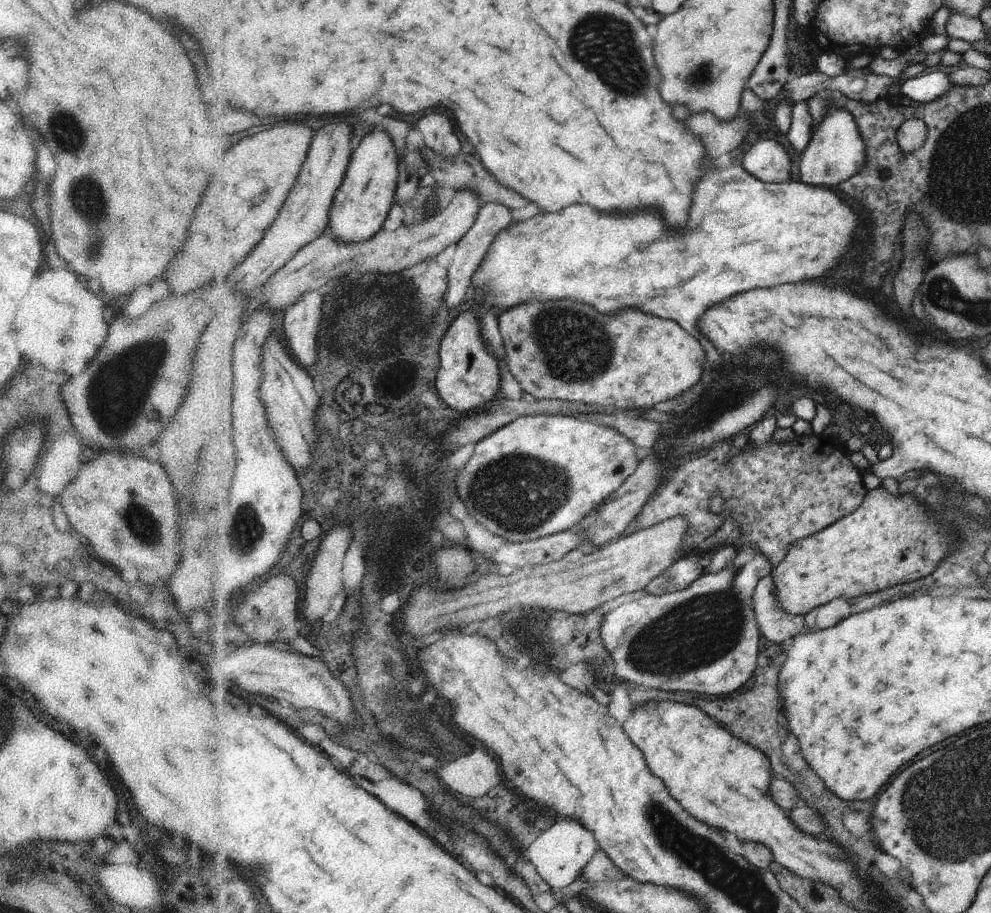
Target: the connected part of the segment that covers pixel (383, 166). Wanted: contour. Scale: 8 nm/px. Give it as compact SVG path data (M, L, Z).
M374 130L357 144L356 154L348 168L348 176L334 200L330 230L342 242L366 242L372 240L386 224L391 214L396 195L398 194L398 178L400 178L400 162L396 153L396 144L388 132Z

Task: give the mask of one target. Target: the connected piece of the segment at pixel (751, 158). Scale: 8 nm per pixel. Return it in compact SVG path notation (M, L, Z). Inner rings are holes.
M758 140L746 151L736 154L736 159L752 176L764 183L792 181L790 168L794 156L789 148L777 140Z

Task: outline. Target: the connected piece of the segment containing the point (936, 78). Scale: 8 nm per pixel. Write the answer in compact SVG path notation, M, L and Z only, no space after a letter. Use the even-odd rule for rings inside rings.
M931 69L916 75L914 78L905 80L900 85L900 92L908 98L921 104L934 102L936 98L948 94L948 90L955 86L950 80L949 74L940 72L940 70Z

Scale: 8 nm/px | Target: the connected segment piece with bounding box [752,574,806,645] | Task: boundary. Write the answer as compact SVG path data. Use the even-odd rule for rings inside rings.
M772 574L763 576L756 585L752 596L754 618L760 632L768 640L779 644L789 644L798 632L805 632L804 615L784 612L776 600L776 586Z

